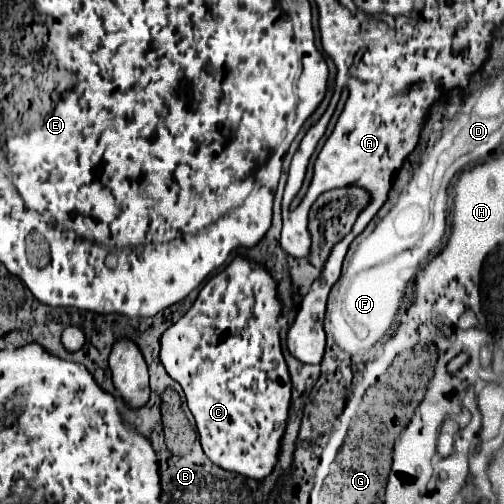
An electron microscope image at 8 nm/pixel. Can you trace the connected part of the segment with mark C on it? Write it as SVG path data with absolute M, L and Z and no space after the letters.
M236 258L208 280L192 308L160 336L160 362L184 390L206 456L216 466L254 480L268 476L278 462L280 438L290 408L290 376L280 350L278 316L280 302L272 276L256 262Z

